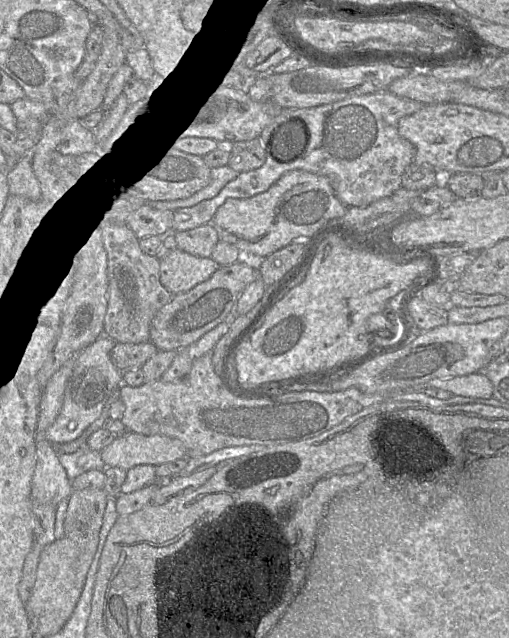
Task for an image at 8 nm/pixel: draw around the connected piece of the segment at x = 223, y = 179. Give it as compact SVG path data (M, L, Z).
M228 165L212 168L210 170L211 180L207 186L193 194L186 199L179 199L174 201L158 201L145 204L154 209L176 211L182 208L189 208L204 200L209 200L215 197L221 189L231 180L233 180L238 173L230 168Z

